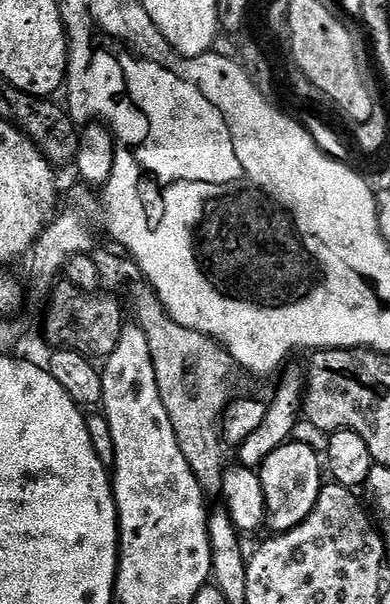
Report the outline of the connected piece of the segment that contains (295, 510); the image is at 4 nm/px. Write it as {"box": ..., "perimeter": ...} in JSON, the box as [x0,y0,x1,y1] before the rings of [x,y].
{"box":[259,441,325,534],"perimeter":[[[290,441],[270,453],[262,463],[259,474],[267,489],[277,490],[277,511],[270,516],[270,524],[277,525],[276,532],[285,534],[300,526],[317,507],[321,488],[325,485],[321,480],[323,463],[319,461],[316,451],[305,443]]]}

